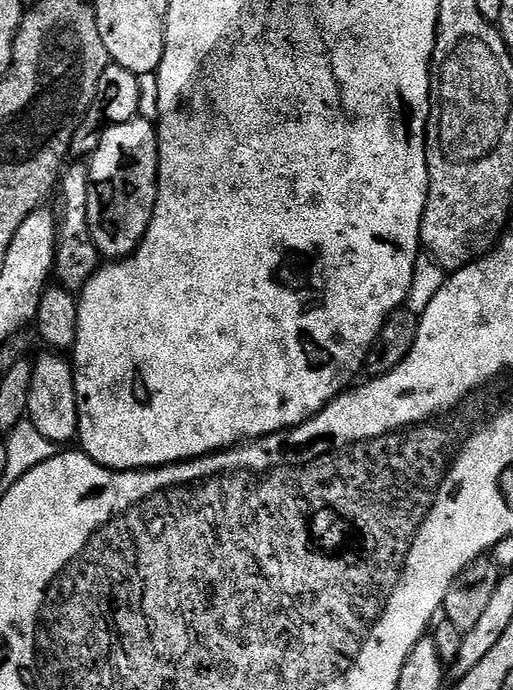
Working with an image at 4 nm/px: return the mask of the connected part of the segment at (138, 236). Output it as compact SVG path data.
M133 118L124 124L109 124L100 136L100 145L92 152L92 161L87 161L88 173L88 229L92 241L101 257L115 262L131 256L144 240L146 230L152 221L156 205L156 177L160 167L160 151L156 143L156 129L153 121Z

